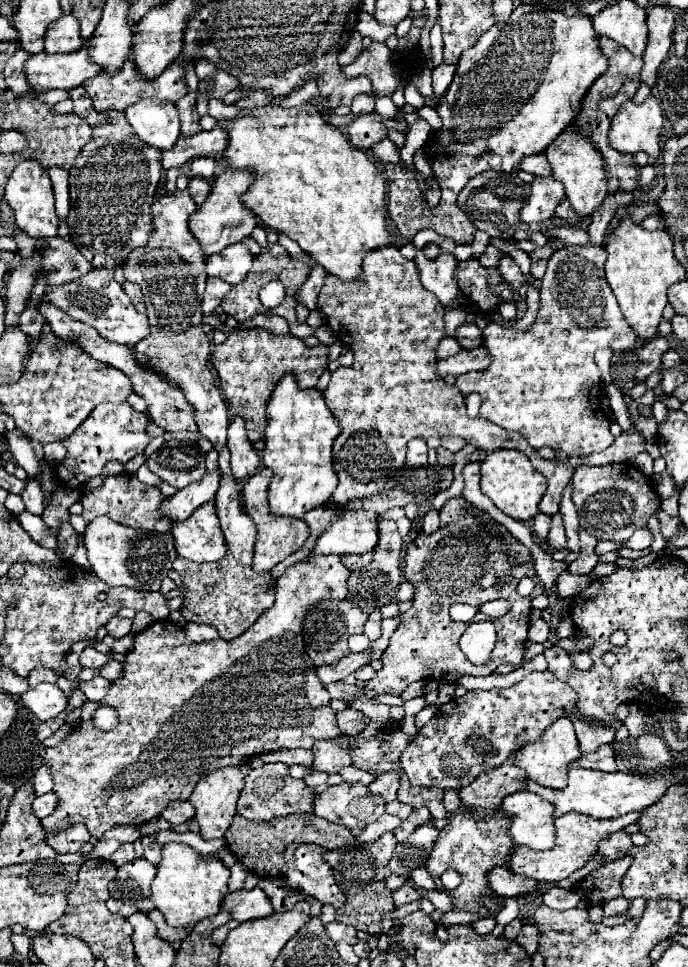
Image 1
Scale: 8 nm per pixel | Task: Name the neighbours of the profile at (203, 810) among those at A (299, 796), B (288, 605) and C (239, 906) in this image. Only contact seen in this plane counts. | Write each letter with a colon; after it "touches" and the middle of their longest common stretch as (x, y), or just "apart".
A: touches (239, 794)
B: touches (210, 773)
C: apart

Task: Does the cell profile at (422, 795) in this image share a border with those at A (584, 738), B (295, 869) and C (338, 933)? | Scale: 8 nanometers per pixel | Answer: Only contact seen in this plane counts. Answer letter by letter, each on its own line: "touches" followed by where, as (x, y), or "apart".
A: apart
B: apart
C: apart

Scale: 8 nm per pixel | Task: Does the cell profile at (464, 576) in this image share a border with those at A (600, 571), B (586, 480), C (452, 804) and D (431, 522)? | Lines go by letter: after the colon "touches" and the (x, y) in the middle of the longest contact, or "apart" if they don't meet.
A: apart
B: apart
C: apart
D: touches (436, 529)

